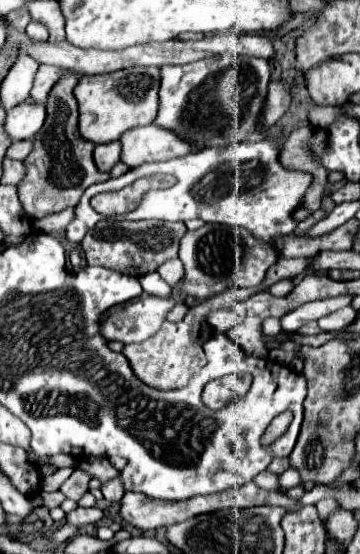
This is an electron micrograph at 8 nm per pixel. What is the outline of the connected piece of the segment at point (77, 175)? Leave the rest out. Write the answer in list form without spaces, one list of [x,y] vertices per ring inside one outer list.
[[[66,75],[58,85],[54,85],[46,103],[46,123],[34,137],[32,153],[24,159],[26,177],[18,185],[18,195],[30,219],[42,219],[64,211],[66,207],[76,207],[88,185],[110,179],[110,173],[102,173],[94,163],[94,143],[86,141],[78,131],[78,101],[74,97],[76,83],[76,75]]]

